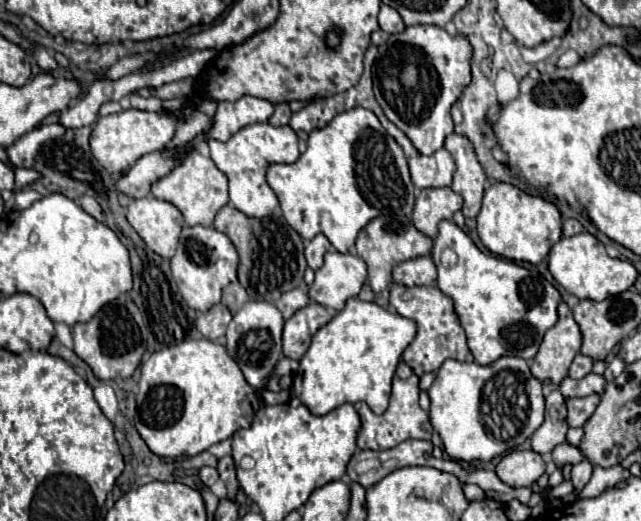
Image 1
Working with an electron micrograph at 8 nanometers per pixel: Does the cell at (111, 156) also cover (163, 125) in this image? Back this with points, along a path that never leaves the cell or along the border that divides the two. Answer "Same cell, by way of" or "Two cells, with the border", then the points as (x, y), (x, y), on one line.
Same cell, by way of (152, 145)

